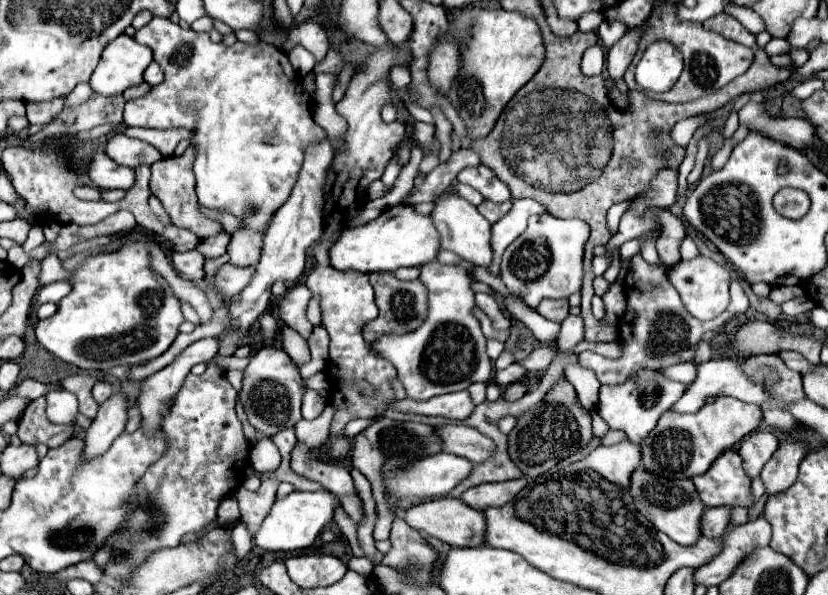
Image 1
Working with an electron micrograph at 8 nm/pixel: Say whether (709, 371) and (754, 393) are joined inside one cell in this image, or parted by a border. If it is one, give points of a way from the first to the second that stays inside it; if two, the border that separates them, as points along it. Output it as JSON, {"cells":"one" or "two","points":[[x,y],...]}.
{"cells":"one","points":[[732,380]]}

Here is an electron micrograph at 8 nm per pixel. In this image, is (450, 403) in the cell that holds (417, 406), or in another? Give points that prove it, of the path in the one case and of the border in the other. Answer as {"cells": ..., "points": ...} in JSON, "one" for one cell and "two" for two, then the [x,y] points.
{"cells":"one","points":[[419,406],[438,401]]}

